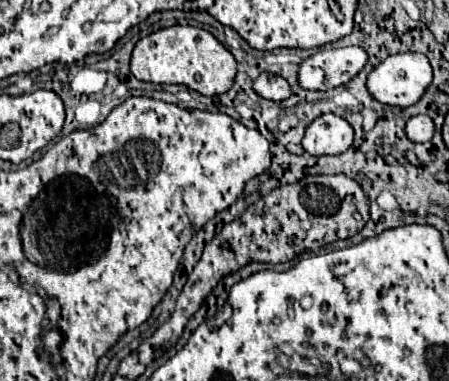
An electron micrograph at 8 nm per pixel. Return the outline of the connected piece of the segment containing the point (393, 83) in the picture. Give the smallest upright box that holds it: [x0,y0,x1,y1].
[370,52,432,108]

